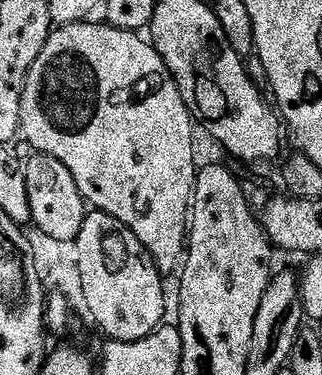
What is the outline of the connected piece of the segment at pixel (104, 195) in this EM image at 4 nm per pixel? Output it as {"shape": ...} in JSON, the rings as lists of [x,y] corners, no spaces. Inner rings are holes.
{"shape":[[[89,20],[78,22],[77,25],[64,25],[55,28],[50,34],[48,43],[44,43],[44,51],[36,55],[36,63],[32,63],[32,71],[26,76],[24,87],[24,103],[22,104],[22,132],[28,144],[39,154],[60,159],[68,171],[72,171],[72,179],[76,179],[76,187],[80,187],[80,195],[87,206],[93,207],[99,213],[107,213],[120,223],[124,223],[140,239],[140,243],[150,252],[150,256],[158,265],[158,270],[164,275],[179,268],[188,248],[188,218],[192,213],[194,200],[194,183],[196,180],[196,164],[194,165],[194,129],[196,122],[190,116],[190,109],[178,90],[170,69],[164,63],[162,56],[145,36],[129,33],[123,29],[113,29],[110,25],[99,23],[90,25]]]}

